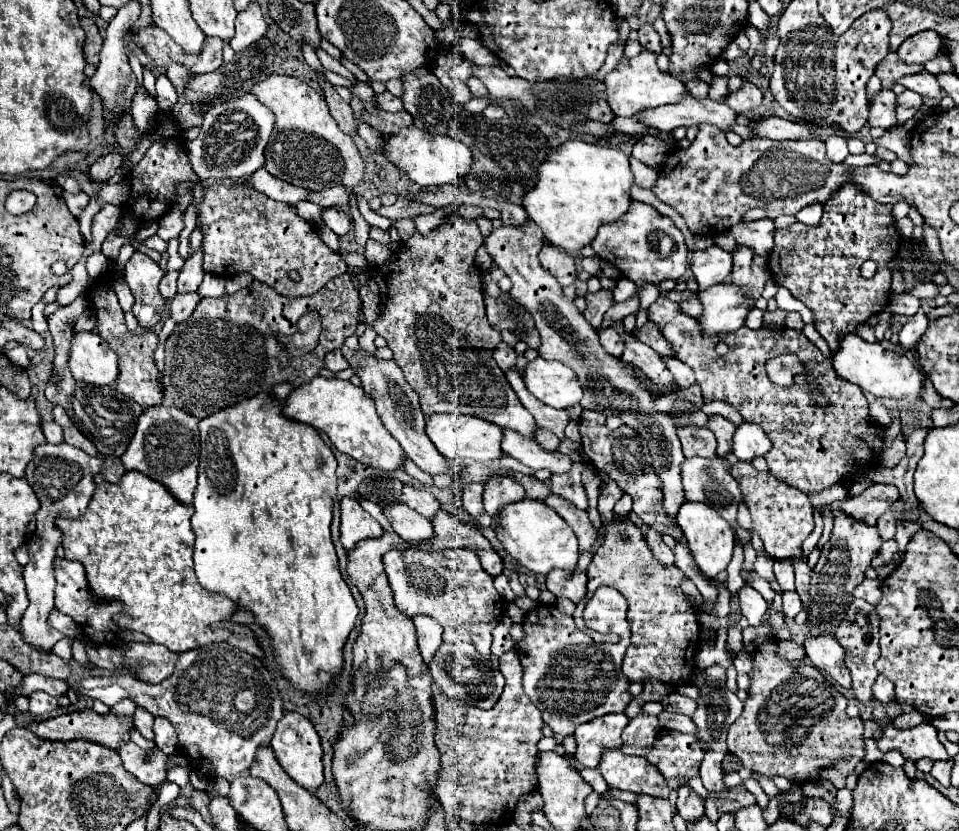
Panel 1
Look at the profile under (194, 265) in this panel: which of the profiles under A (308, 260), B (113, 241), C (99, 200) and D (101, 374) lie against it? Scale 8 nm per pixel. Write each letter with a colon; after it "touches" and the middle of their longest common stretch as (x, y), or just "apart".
A: touches (202, 261)
B: apart
C: apart
D: apart

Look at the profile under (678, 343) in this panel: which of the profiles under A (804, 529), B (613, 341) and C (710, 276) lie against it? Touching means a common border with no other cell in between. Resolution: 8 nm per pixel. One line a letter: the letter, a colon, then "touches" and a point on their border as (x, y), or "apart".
A: touches (787, 483)
B: apart
C: apart

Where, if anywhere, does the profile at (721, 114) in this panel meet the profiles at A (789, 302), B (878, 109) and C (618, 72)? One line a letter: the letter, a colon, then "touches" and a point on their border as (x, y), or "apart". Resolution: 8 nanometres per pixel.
A: apart
B: apart
C: touches (662, 105)

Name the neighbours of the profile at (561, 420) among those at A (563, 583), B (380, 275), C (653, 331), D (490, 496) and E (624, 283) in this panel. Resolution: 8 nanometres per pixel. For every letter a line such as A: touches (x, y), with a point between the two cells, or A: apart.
A: apart
B: touches (525, 407)
C: apart
D: apart
E: apart

